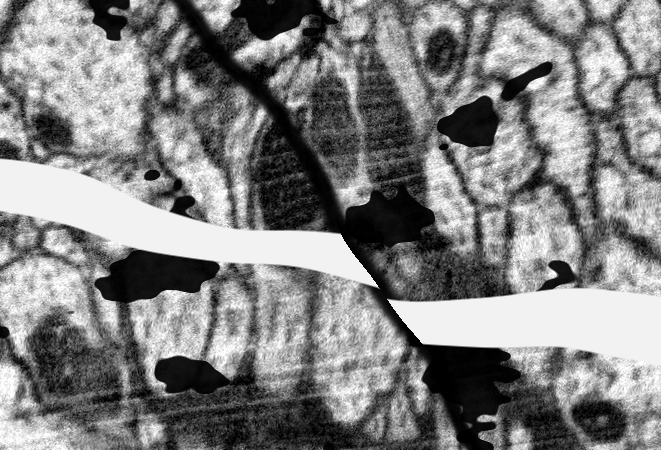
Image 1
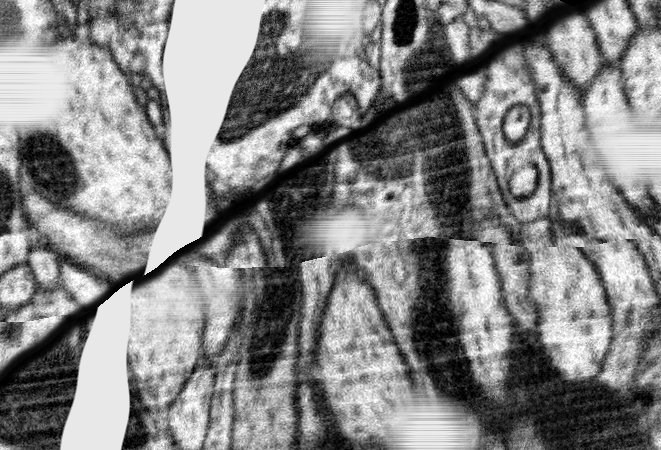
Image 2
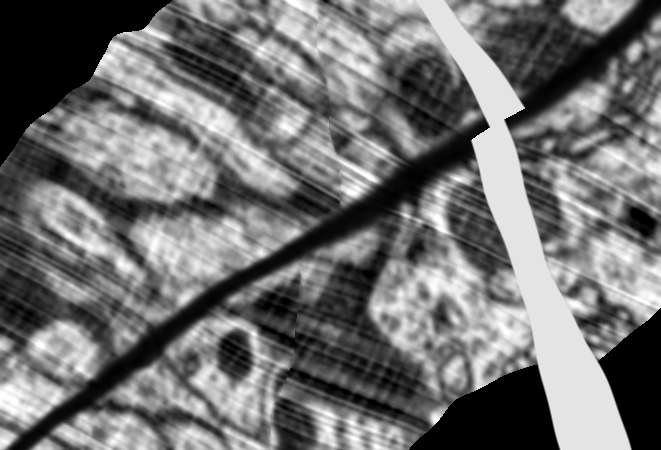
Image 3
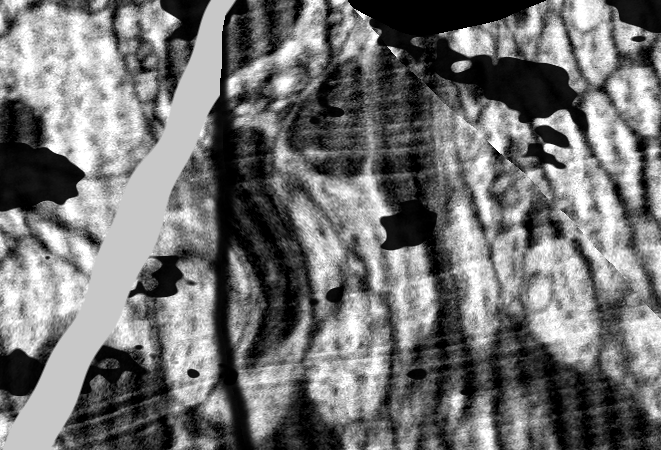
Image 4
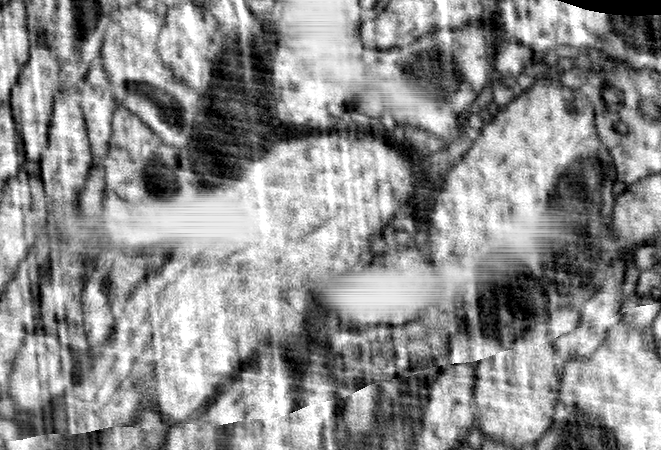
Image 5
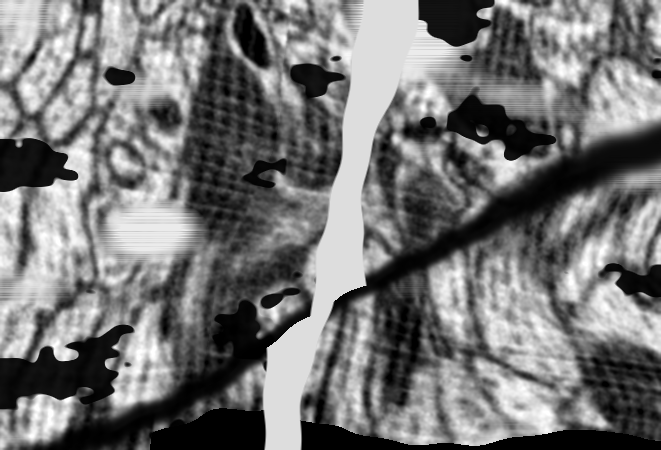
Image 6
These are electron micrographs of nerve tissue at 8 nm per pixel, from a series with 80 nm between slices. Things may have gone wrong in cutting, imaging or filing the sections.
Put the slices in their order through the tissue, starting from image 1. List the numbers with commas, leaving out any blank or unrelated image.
1, 4, 2, 6, 3, 5

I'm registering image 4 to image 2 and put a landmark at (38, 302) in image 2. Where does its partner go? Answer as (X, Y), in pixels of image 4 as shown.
(22, 266)

